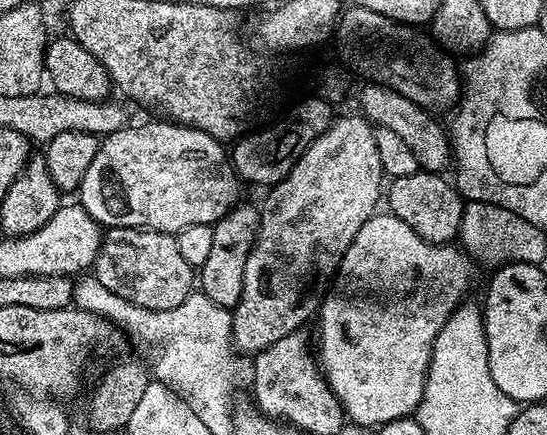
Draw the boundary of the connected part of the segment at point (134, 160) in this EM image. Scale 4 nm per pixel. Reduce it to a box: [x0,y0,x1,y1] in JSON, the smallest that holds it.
[76,120,240,235]

